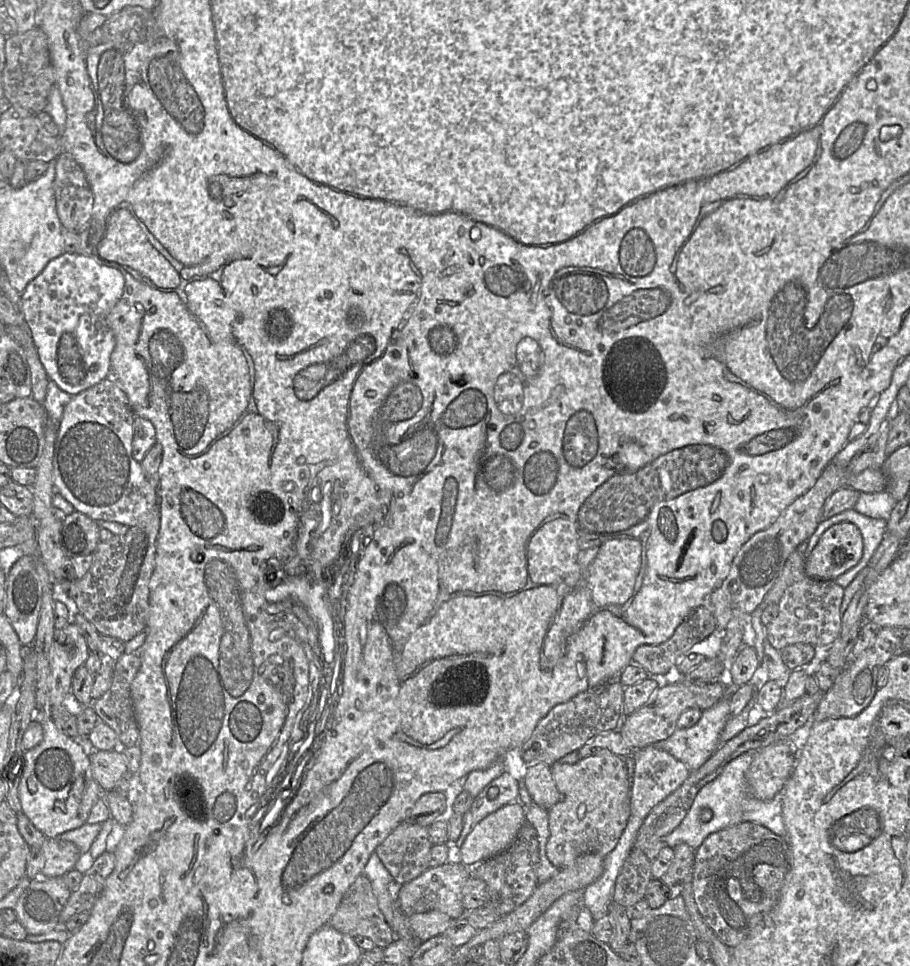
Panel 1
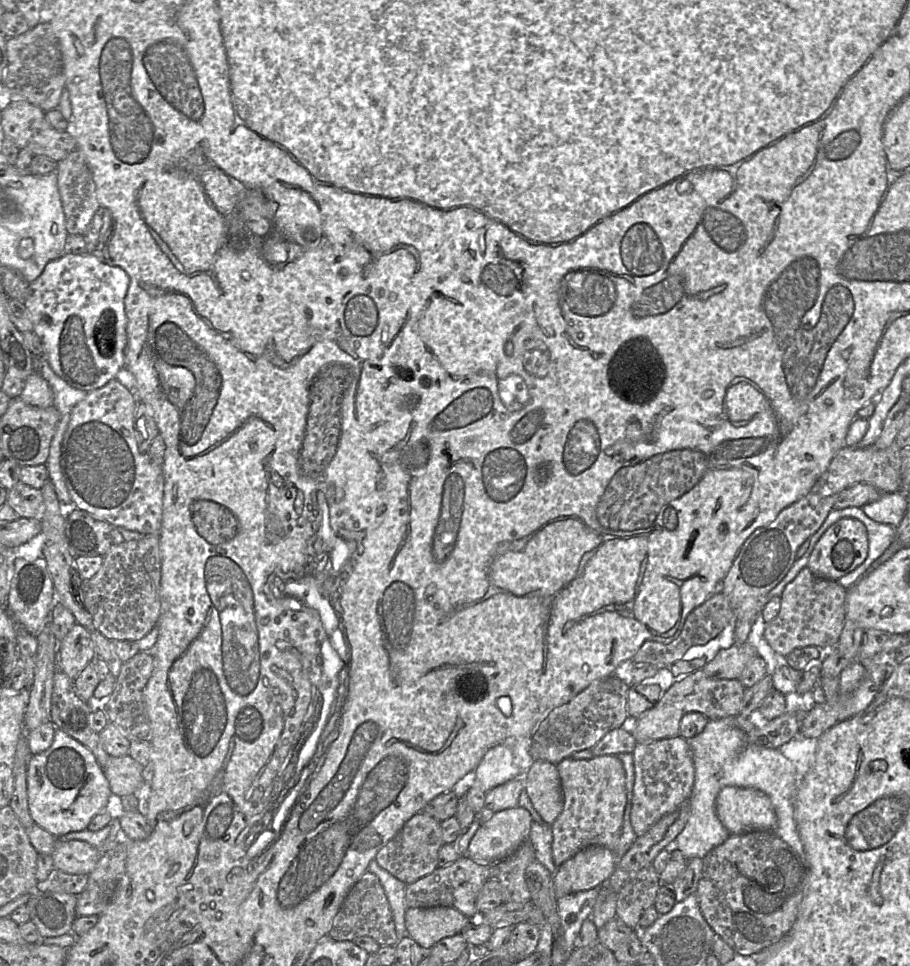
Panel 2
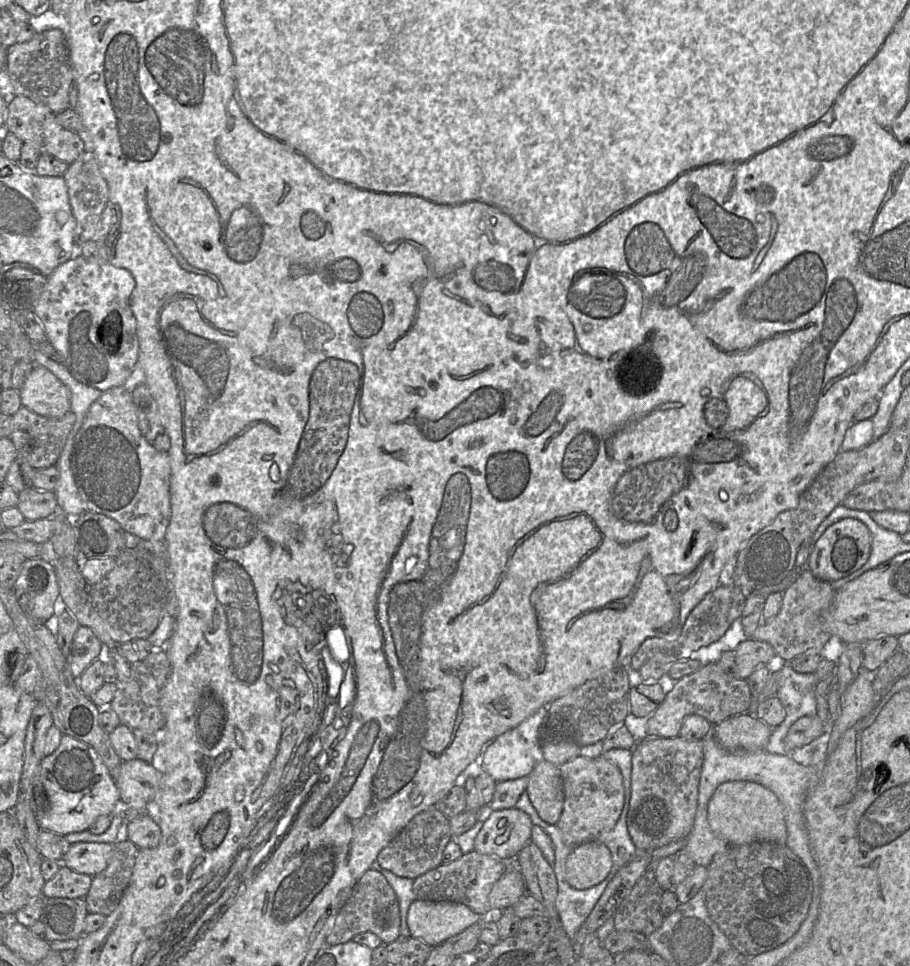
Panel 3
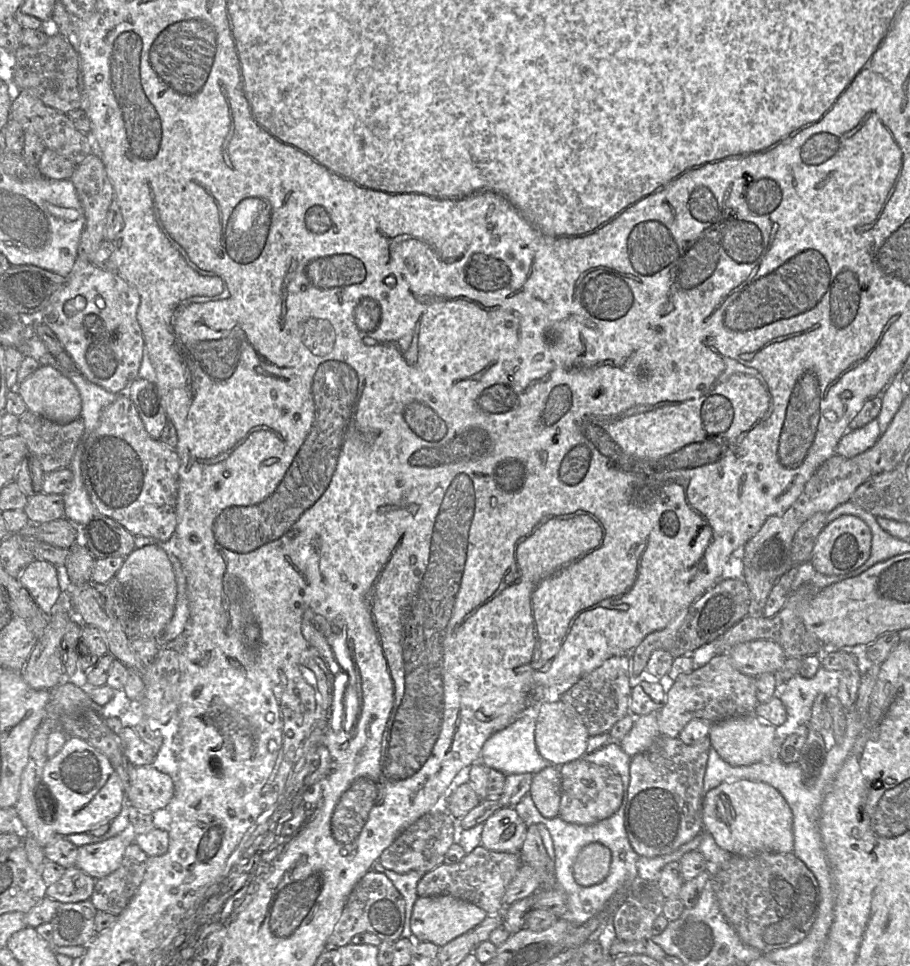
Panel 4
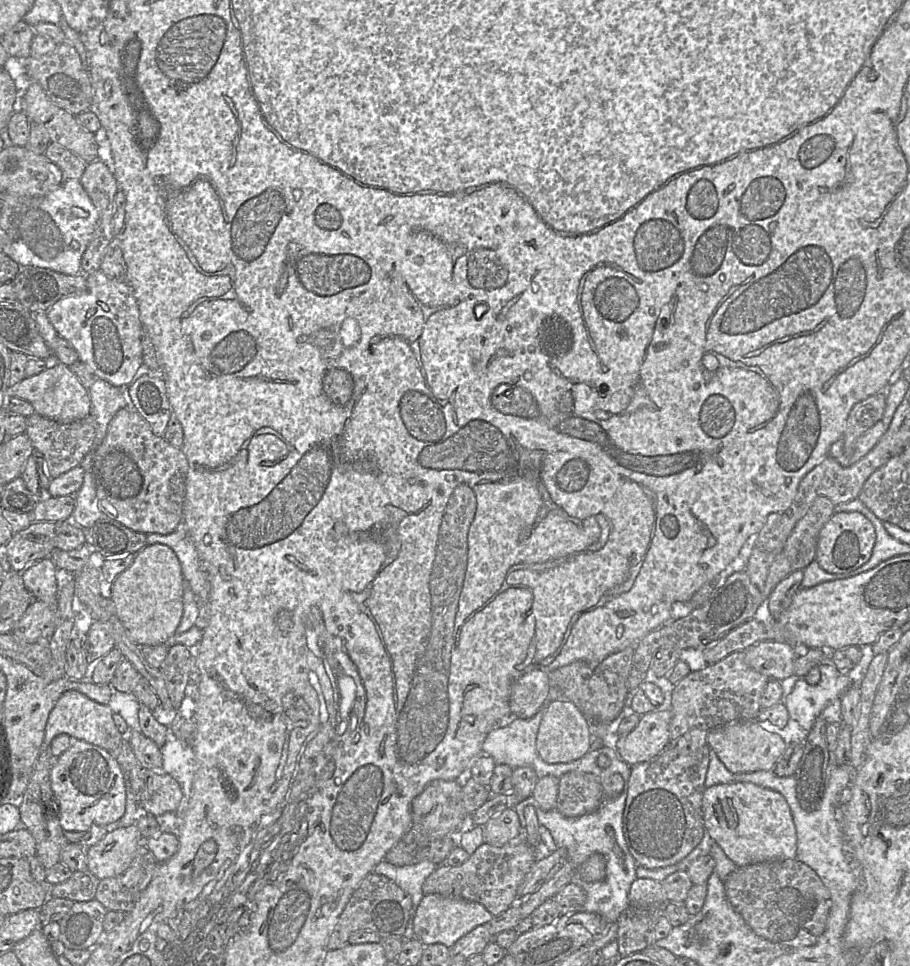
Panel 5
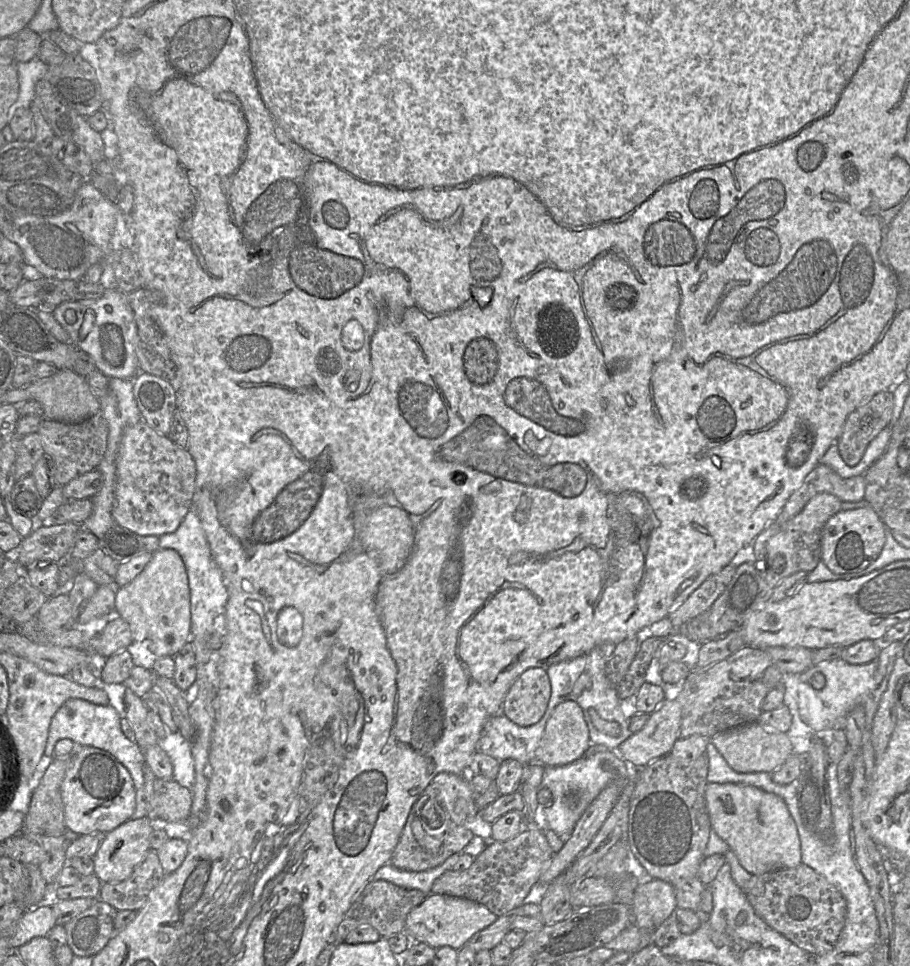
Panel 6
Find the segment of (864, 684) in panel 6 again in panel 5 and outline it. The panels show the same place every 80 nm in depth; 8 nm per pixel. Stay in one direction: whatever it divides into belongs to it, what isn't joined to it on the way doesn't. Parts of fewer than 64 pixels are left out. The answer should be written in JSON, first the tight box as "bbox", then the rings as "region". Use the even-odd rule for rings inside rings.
{"bbox":[781,661,859,730],"region":[[[825,661],[818,665],[821,679],[817,685],[809,685],[804,677],[800,677],[795,683],[792,692],[781,699],[787,708],[789,718],[796,720],[803,728],[810,730],[816,718],[822,715],[827,722],[830,718],[837,717],[839,704],[845,692],[854,684],[859,683],[859,673],[851,670],[848,673],[839,671],[831,661]]]}

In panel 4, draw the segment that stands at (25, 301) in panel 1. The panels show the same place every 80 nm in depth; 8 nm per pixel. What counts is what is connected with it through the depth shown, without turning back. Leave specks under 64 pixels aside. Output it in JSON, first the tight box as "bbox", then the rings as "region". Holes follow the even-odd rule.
{"bbox":[42,257,147,393],"region":[[[79,257],[66,278],[65,285],[51,296],[42,310],[43,323],[56,334],[78,371],[87,380],[112,393],[126,392],[137,378],[144,356],[147,356],[143,333],[137,319],[140,303],[137,289],[118,273],[100,269]],[[77,296],[86,299],[86,306],[75,315],[68,316],[64,306]],[[97,297],[103,298],[103,308],[97,306]]]}

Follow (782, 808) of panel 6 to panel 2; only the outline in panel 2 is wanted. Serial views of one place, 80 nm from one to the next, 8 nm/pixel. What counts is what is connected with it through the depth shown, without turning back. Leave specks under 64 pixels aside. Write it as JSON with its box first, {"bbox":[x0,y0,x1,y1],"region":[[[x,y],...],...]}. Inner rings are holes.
{"bbox":[715,787,777,834],"region":[[[723,787],[716,797],[715,810],[730,834],[774,831],[777,825],[771,799],[755,788]]]}

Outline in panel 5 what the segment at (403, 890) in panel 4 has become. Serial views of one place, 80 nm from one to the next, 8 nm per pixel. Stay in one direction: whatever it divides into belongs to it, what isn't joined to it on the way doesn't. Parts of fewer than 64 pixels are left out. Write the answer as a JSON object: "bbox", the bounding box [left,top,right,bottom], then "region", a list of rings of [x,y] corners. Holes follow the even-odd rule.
{"bbox":[372,860,438,940],"region":[[[383,860],[378,863],[372,871],[375,874],[386,876],[411,897],[413,905],[407,928],[403,935],[404,940],[415,938],[413,932],[413,918],[419,903],[424,897],[422,885],[426,878],[437,869],[438,866],[438,864],[430,861],[423,861],[406,866],[396,866]]]}

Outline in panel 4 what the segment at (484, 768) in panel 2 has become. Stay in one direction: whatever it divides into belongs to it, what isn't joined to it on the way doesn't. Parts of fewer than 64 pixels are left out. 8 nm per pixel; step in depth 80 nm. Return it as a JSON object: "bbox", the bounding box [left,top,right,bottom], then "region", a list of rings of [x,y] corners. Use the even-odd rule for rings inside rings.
{"bbox":[480,708,552,776],"region":[[[538,708],[525,709],[513,723],[490,736],[483,745],[480,761],[488,768],[499,770],[506,776],[520,773],[536,774],[552,766],[551,762],[541,757],[535,745],[537,717]]]}

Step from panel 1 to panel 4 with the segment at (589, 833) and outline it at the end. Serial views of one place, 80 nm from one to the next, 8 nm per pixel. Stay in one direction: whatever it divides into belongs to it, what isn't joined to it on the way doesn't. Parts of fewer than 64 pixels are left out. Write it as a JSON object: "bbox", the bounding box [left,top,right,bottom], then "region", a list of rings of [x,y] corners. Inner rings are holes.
{"bbox":[559,758,623,825],"region":[[[579,758],[560,766],[561,800],[559,816],[568,823],[592,825],[612,816],[620,807],[623,784],[617,771]]]}

